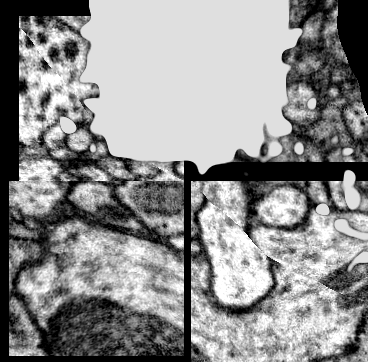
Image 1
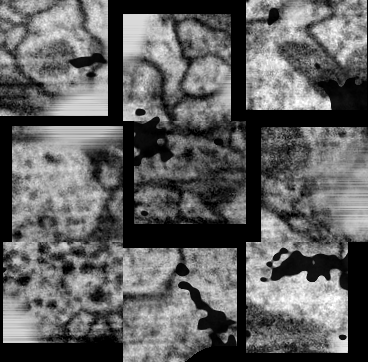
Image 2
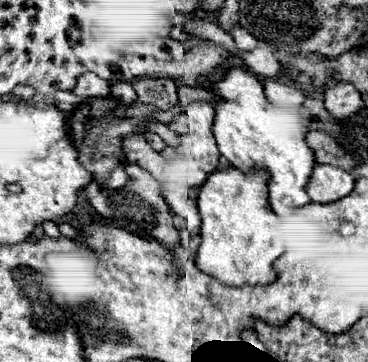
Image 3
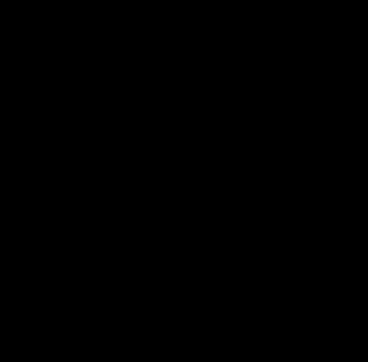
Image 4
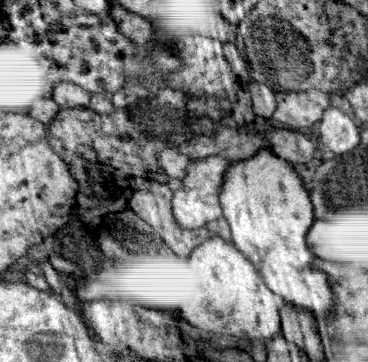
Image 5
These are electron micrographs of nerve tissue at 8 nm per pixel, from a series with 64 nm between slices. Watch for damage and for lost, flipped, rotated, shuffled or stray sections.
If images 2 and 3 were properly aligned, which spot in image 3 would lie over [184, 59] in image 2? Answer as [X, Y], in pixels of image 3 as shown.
[305, 164]

